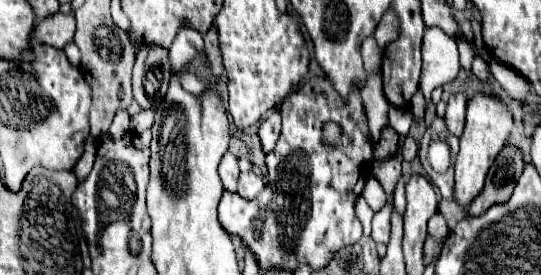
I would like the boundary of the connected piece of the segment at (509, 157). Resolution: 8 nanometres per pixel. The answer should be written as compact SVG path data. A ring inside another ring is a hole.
M507 143L501 149L499 159L491 165L487 181L485 181L485 189L471 203L469 215L477 217L485 213L491 205L505 203L513 195L517 177L521 177L523 169L525 169L525 159L523 159L521 149L513 143Z

